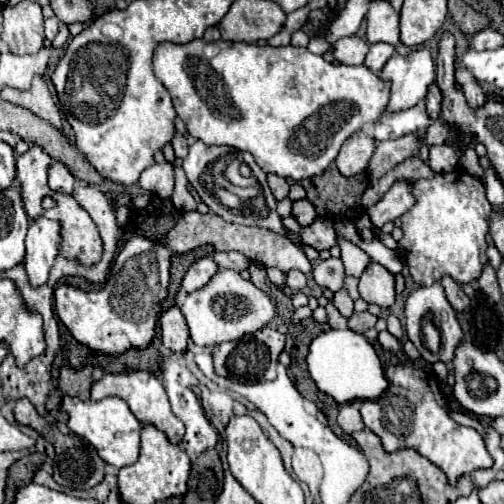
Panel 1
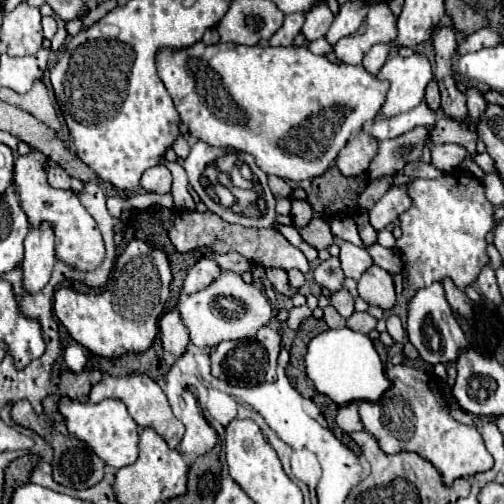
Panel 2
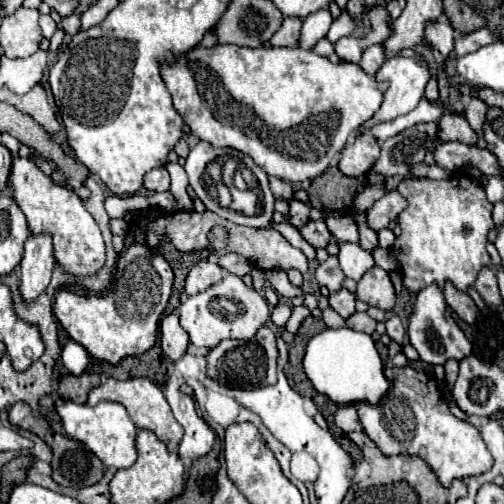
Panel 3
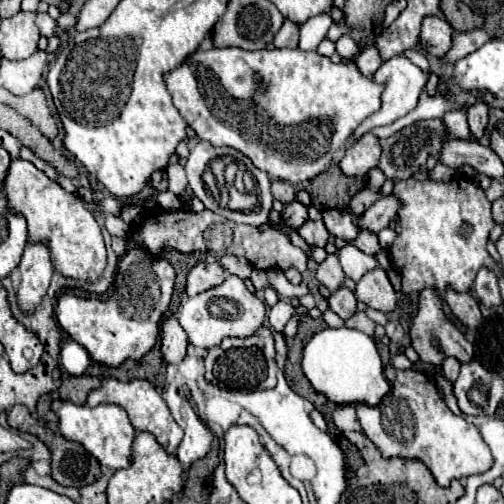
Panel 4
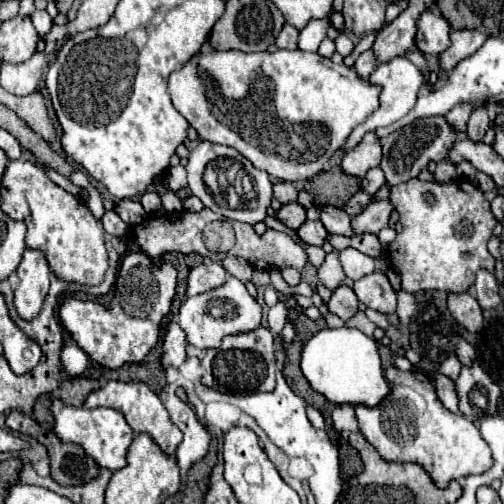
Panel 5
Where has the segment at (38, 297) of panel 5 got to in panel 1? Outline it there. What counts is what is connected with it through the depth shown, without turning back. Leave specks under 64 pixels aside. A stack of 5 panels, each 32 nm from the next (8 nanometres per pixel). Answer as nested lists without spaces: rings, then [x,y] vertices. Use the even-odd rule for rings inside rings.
[[[40,218],[30,222],[28,236],[26,236],[26,256],[24,268],[28,274],[28,282],[32,288],[38,288],[48,282],[50,268],[58,254],[58,222]]]

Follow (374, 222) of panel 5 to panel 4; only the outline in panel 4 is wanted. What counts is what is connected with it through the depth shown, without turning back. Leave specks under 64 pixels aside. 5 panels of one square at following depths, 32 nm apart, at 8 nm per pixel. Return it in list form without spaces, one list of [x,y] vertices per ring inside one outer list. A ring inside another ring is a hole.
[[[386,196],[376,200],[362,216],[354,220],[358,230],[370,230],[370,232],[380,232],[390,224],[390,220],[396,216],[400,202],[394,196]]]

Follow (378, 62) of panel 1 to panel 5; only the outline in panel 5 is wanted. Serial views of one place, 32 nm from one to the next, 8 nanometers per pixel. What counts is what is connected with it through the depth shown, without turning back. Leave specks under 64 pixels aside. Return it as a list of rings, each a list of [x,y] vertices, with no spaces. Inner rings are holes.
[[[372,50],[362,52],[362,54],[358,56],[358,60],[354,62],[354,68],[356,68],[356,74],[358,74],[362,80],[366,80],[366,78],[374,72],[374,68],[376,68],[376,62],[374,62],[374,54],[372,54]]]

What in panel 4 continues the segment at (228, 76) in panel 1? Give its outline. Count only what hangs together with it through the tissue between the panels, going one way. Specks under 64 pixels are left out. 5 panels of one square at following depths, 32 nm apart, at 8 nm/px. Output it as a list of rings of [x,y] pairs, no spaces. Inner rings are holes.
[[[242,48],[198,50],[188,56],[182,66],[166,74],[166,86],[176,110],[184,116],[188,126],[194,128],[200,140],[230,146],[248,156],[256,168],[290,184],[312,180],[324,172],[324,154],[332,154],[334,158],[336,152],[346,146],[354,128],[380,108],[380,94],[384,90],[382,84],[362,76],[356,64],[334,64],[318,52],[304,52],[300,48],[256,52]]]

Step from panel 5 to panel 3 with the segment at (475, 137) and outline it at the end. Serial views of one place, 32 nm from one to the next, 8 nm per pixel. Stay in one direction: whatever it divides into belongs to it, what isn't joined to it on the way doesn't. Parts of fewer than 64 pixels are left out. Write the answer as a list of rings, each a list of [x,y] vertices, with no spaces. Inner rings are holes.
[[[472,98],[470,100],[470,104],[466,106],[466,120],[468,120],[468,124],[470,124],[470,128],[478,134],[478,136],[482,136],[482,126],[484,126],[484,122],[486,122],[486,112],[488,112],[488,106],[480,100],[480,98]]]

